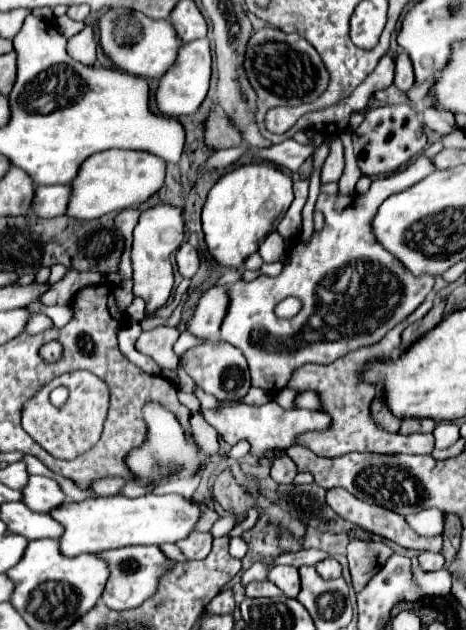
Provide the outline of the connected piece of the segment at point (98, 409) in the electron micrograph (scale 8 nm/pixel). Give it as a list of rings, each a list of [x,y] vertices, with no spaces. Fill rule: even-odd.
[[[77,370],[61,374],[47,386],[43,386],[41,392],[25,404],[21,424],[23,430],[31,434],[51,456],[61,460],[73,460],[97,444],[103,432],[103,424],[107,420],[107,410],[109,410],[109,386],[103,380],[99,380],[99,376],[85,370]],[[57,386],[65,386],[69,390],[69,400],[61,410],[51,406],[49,402],[49,392]]]

